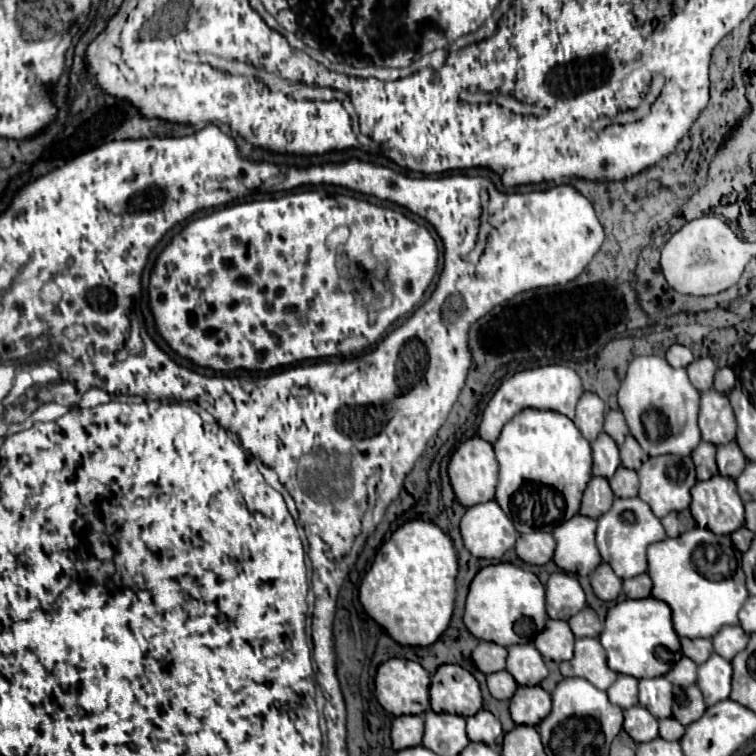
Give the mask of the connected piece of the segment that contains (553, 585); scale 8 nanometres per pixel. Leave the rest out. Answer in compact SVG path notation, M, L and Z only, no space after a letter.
M555 572L547 580L545 588L547 614L553 620L569 620L585 606L585 594L575 576Z

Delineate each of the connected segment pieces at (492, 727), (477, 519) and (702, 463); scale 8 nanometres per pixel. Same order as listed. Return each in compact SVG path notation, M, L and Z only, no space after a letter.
M479 710L467 718L467 736L471 742L493 744L501 736L501 722L487 710Z
M489 500L467 508L461 520L461 536L473 556L491 556L495 560L515 546L517 530L499 504Z
M701 442L695 452L691 454L691 458L695 460L695 468L697 468L697 480L709 480L711 476L717 474L717 464L715 464L715 444L711 442Z

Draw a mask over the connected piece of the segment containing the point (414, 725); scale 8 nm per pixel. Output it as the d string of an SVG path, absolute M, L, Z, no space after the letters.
M399 716L391 724L391 740L393 750L403 750L411 746L419 746L423 738L423 718L421 716Z

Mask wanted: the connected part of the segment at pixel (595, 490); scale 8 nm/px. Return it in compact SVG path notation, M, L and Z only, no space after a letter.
M593 476L589 480L585 492L583 492L579 514L599 518L599 516L603 516L603 512L607 512L607 508L611 508L613 500L615 500L615 496L611 492L611 486L609 486L607 478Z

